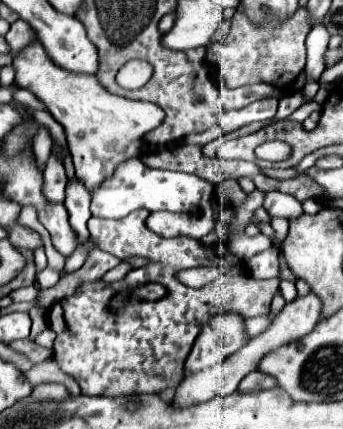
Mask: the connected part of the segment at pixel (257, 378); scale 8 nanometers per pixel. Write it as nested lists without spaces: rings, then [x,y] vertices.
[[[251,371],[249,375],[243,377],[243,381],[239,383],[237,391],[241,391],[241,393],[265,391],[265,389],[273,389],[275,385],[277,385],[277,381],[273,377],[267,377],[265,373],[259,373],[259,371]]]

